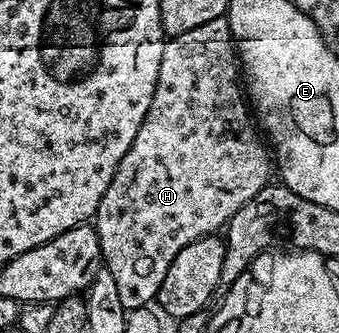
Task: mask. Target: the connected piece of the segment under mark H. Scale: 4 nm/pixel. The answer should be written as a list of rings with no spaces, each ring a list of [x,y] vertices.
[[[225,17],[212,19],[212,23],[200,23],[200,27],[184,31],[184,35],[169,38],[164,47],[164,59],[160,59],[160,75],[156,79],[156,91],[152,95],[152,107],[148,107],[146,122],[140,127],[140,131],[136,131],[136,139],[132,139],[132,147],[126,152],[124,159],[120,159],[112,183],[108,183],[108,191],[104,191],[100,199],[96,214],[98,242],[102,248],[104,268],[116,279],[117,294],[120,295],[123,307],[129,311],[149,306],[157,298],[160,283],[164,283],[165,275],[168,274],[176,255],[194,240],[217,234],[220,230],[218,228],[229,223],[236,215],[236,211],[240,211],[240,207],[248,203],[248,199],[252,199],[263,187],[271,184],[270,169],[272,173],[272,153],[267,142],[260,136],[260,129],[252,116],[247,94],[240,84],[240,62],[234,38],[230,35],[230,25]]]

